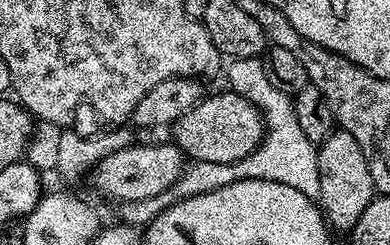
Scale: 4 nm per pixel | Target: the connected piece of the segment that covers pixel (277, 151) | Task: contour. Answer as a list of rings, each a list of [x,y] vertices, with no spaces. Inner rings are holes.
[[[234,58],[227,63],[228,82],[231,93],[240,94],[250,104],[254,104],[264,117],[264,138],[259,148],[252,157],[243,158],[237,162],[197,162],[193,161],[180,175],[178,181],[172,185],[170,193],[159,194],[141,202],[127,203],[126,210],[133,223],[147,224],[160,213],[161,210],[172,205],[174,199],[193,198],[206,192],[214,192],[226,184],[241,182],[247,178],[254,180],[270,180],[278,184],[290,184],[290,188],[298,188],[307,198],[318,184],[318,160],[316,159],[317,147],[306,140],[306,132],[302,132],[298,124],[298,116],[294,116],[293,95],[282,92],[282,88],[274,88],[270,84],[264,71],[264,63],[260,58]]]

